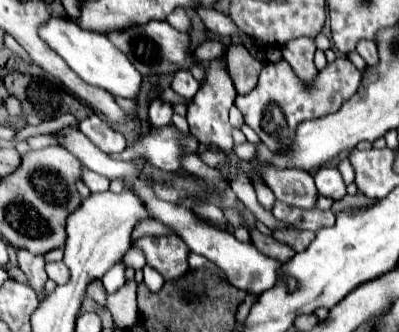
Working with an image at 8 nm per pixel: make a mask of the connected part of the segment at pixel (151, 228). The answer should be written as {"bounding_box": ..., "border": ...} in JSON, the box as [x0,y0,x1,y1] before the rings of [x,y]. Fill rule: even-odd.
{"bounding_box":[133,220,171,244],"border":[[[143,220],[137,228],[133,228],[133,244],[145,234],[171,234],[171,230],[157,220]]]}

